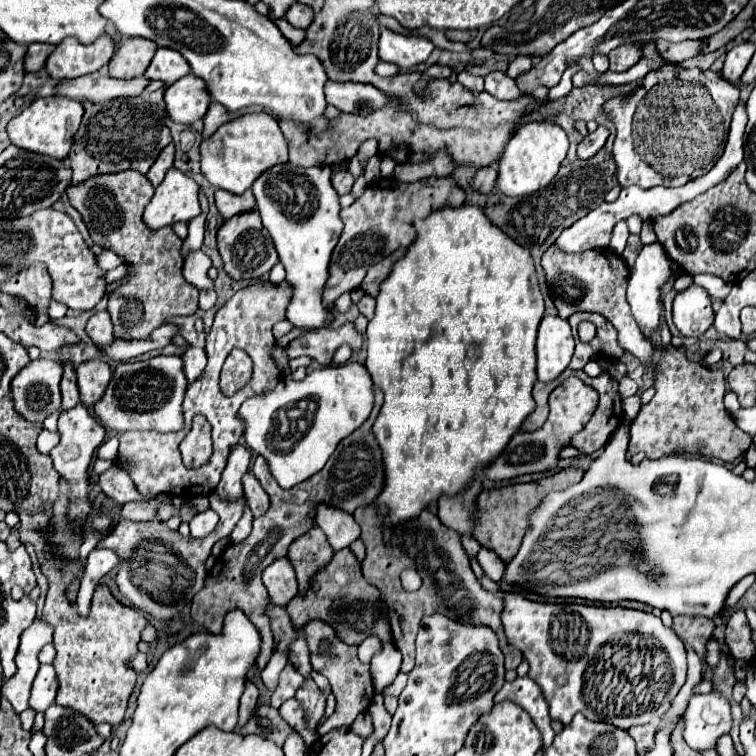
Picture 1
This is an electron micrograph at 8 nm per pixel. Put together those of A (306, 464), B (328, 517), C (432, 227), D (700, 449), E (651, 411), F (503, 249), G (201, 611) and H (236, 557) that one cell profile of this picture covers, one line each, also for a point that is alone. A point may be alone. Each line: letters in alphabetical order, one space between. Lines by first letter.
A
B
C F
D E
G H

